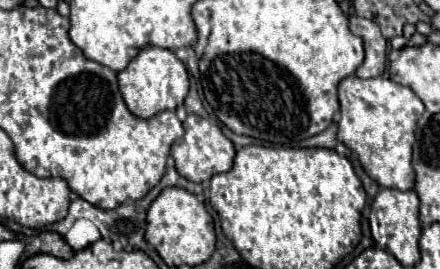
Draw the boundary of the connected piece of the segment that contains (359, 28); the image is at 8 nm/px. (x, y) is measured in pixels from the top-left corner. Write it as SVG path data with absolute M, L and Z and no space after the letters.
M361 16L349 17L349 28L353 34L363 38L365 60L357 68L359 78L381 76L387 62L387 40L383 38L379 26Z

